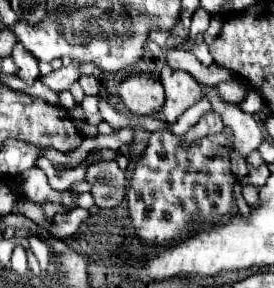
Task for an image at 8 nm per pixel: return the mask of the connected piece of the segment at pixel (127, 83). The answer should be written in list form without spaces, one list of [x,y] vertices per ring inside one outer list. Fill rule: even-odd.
[[[128,75],[118,89],[128,111],[148,115],[160,111],[164,105],[164,87],[150,75]]]

